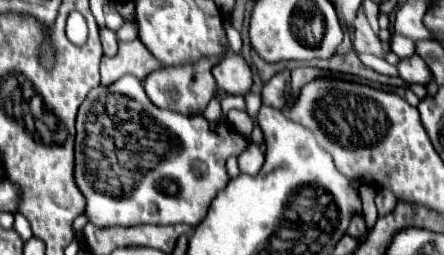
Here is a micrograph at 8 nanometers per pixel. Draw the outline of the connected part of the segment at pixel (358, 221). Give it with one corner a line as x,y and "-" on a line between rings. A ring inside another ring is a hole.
356,217
354,221
350,221
350,227
348,227
348,231
346,231
350,237
354,235
356,239
358,237
366,237
364,233
366,233
366,223
364,223
364,219
362,217

